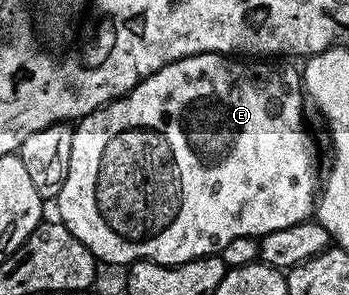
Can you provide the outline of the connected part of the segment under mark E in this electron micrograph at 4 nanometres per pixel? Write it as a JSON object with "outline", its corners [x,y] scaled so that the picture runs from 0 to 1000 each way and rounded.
{"outline":[[[570,180],[524,193],[513,207],[479,217],[467,234],[433,247],[407,281],[387,285],[361,322],[344,322],[338,336],[315,336],[301,359],[284,373],[266,376],[244,393],[209,431],[209,475],[203,478],[203,559],[192,573],[192,600],[175,617],[172,644],[160,651],[163,729],[172,756],[209,793],[218,810],[238,817],[249,831],[255,854],[275,871],[292,895],[301,892],[358,892],[378,898],[398,878],[424,878],[433,892],[464,892],[481,905],[499,905],[516,892],[544,892],[550,878],[576,878],[587,864],[616,864],[642,854],[642,837],[662,841],[691,807],[745,803],[765,790],[788,790],[788,776],[822,776],[822,763],[865,756],[868,746],[888,739],[900,725],[908,668],[914,658],[914,580],[908,593],[908,498],[897,488],[897,471],[885,461],[885,444],[874,434],[874,363],[880,366],[880,336],[868,319],[868,254],[860,237],[817,241],[802,254],[782,227],[768,227],[759,207],[693,207],[679,193],[650,186],[625,186],[622,180]]]}

